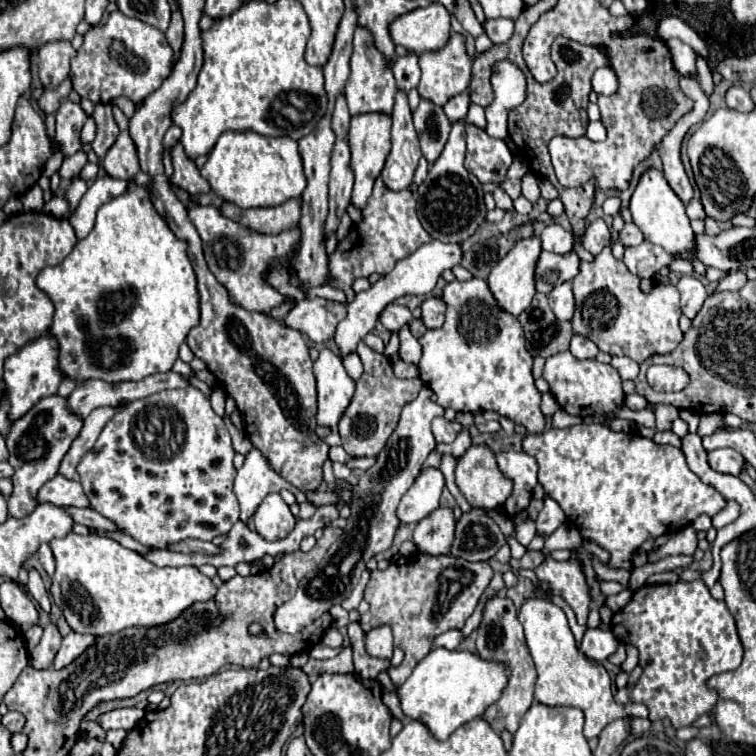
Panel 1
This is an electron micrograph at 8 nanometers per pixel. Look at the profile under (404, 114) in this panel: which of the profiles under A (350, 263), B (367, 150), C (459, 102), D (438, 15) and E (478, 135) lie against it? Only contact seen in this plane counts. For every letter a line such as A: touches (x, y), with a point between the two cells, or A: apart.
A: touches (389, 188)
B: touches (390, 146)
C: apart
D: apart
E: apart

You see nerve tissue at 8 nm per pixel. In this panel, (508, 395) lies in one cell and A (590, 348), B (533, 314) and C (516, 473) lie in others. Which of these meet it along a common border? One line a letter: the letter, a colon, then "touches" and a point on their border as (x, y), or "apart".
A: apart
B: touches (524, 338)
C: apart

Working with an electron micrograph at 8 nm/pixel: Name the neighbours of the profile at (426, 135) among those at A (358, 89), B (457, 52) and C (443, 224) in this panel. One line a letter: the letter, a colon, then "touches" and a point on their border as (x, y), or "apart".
A: apart
B: touches (432, 102)
C: touches (444, 145)

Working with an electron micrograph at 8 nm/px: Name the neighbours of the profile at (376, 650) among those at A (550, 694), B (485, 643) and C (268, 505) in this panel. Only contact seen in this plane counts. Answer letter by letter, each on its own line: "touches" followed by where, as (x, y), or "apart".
A: apart
B: apart
C: apart

